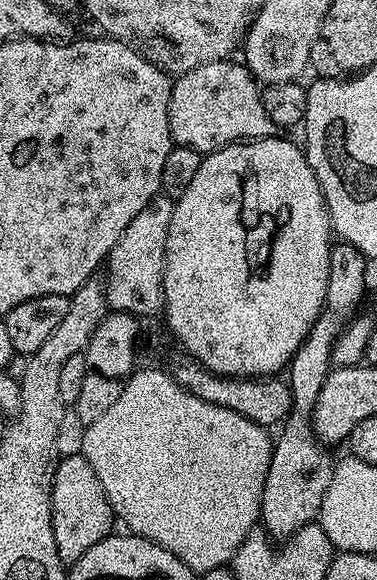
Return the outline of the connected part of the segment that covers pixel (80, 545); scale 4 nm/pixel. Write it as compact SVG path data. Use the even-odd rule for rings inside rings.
M79 453L69 458L61 457L52 475L52 527L54 544L58 548L61 563L71 564L79 560L94 544L108 537L113 529L114 515L108 504L108 495L100 486L94 468Z

